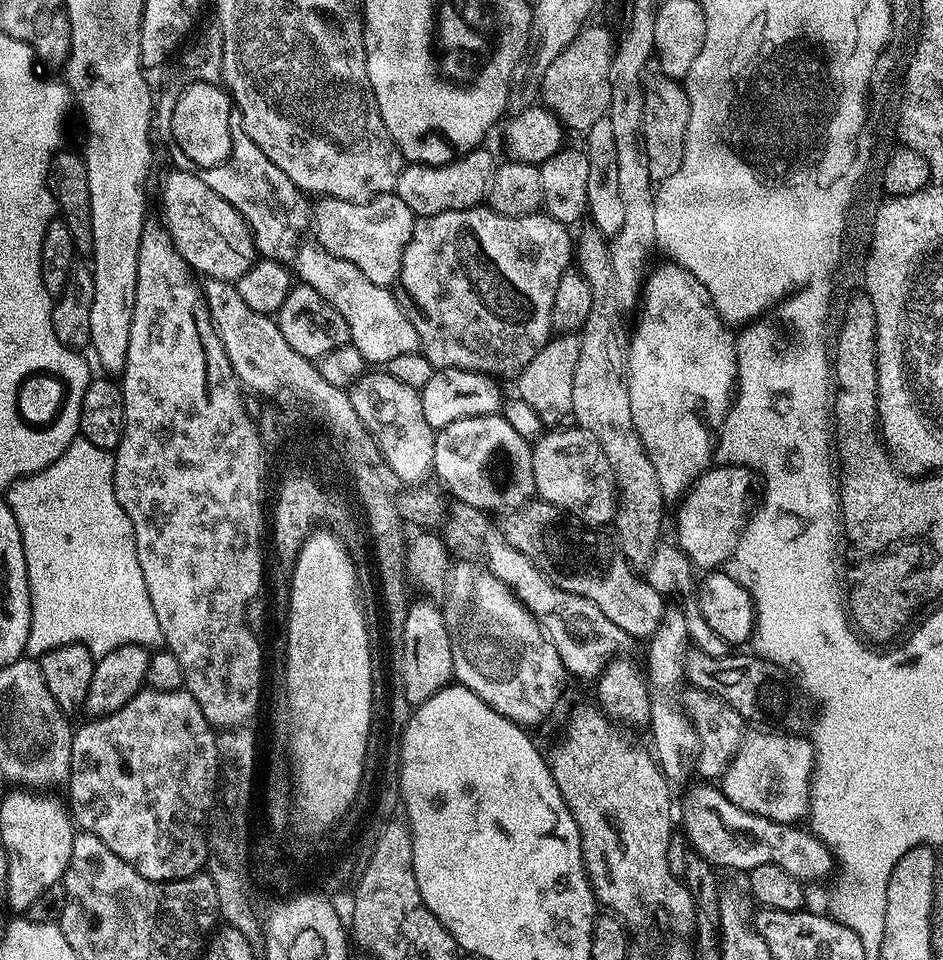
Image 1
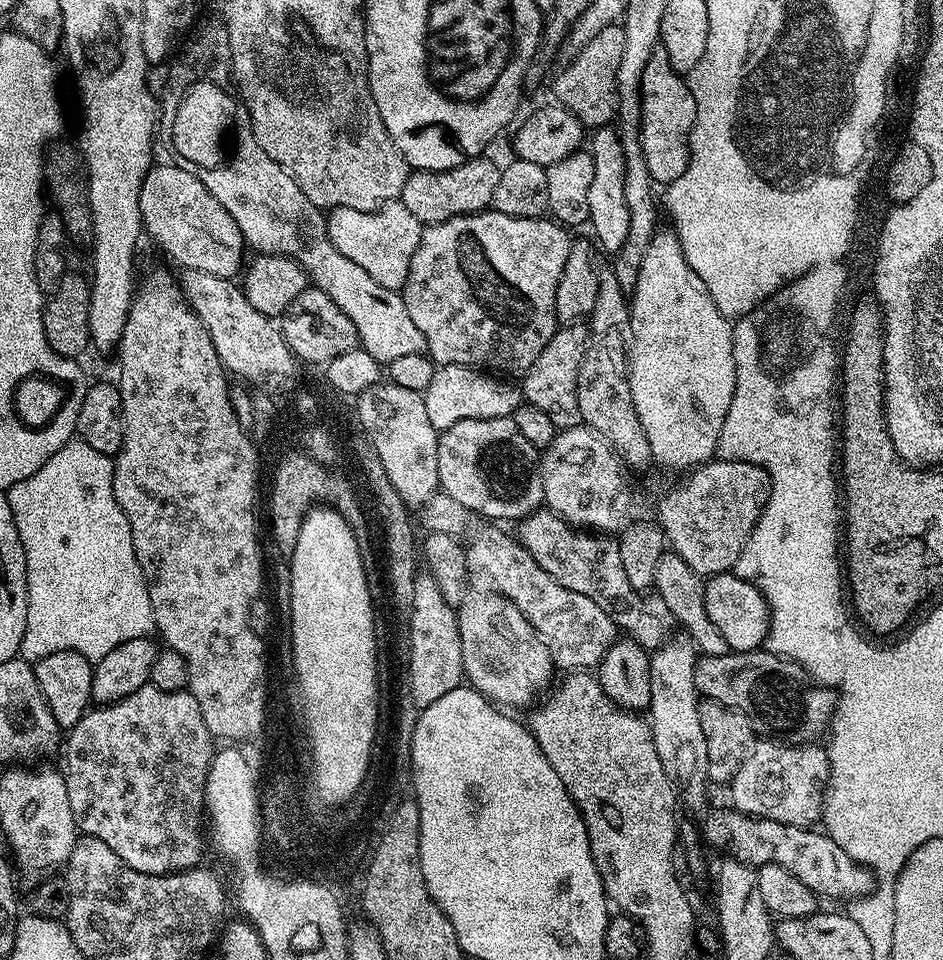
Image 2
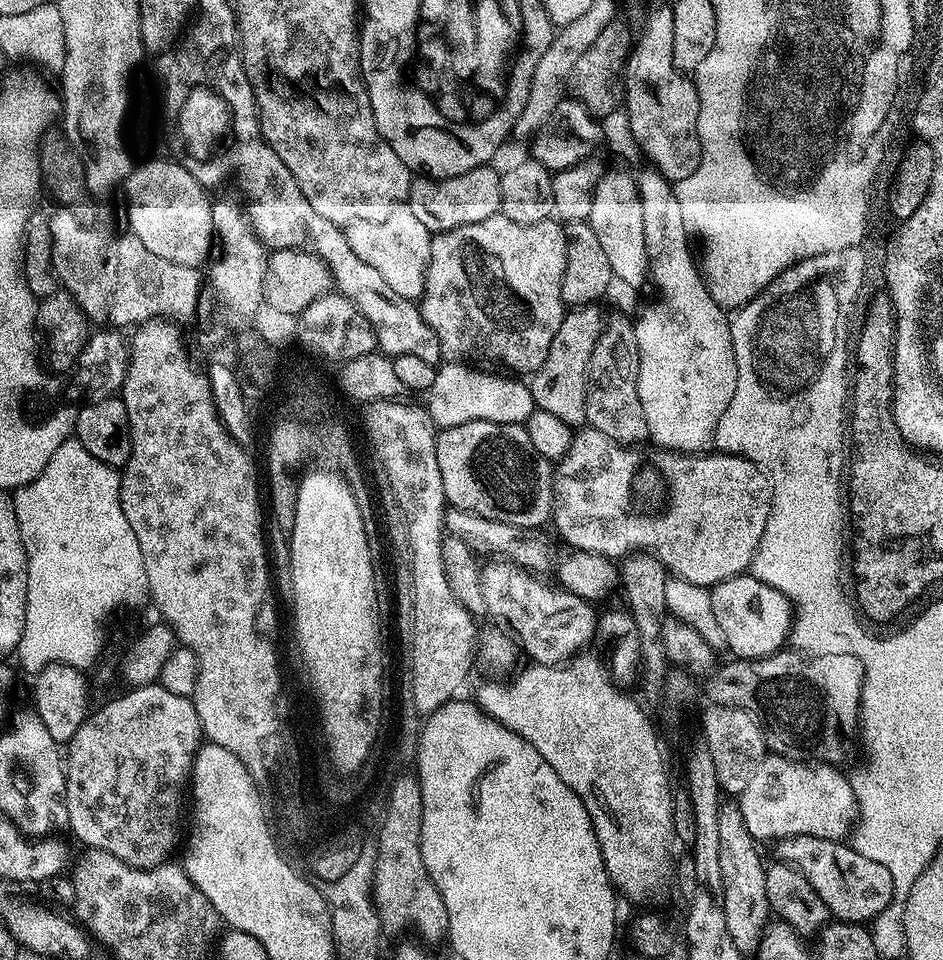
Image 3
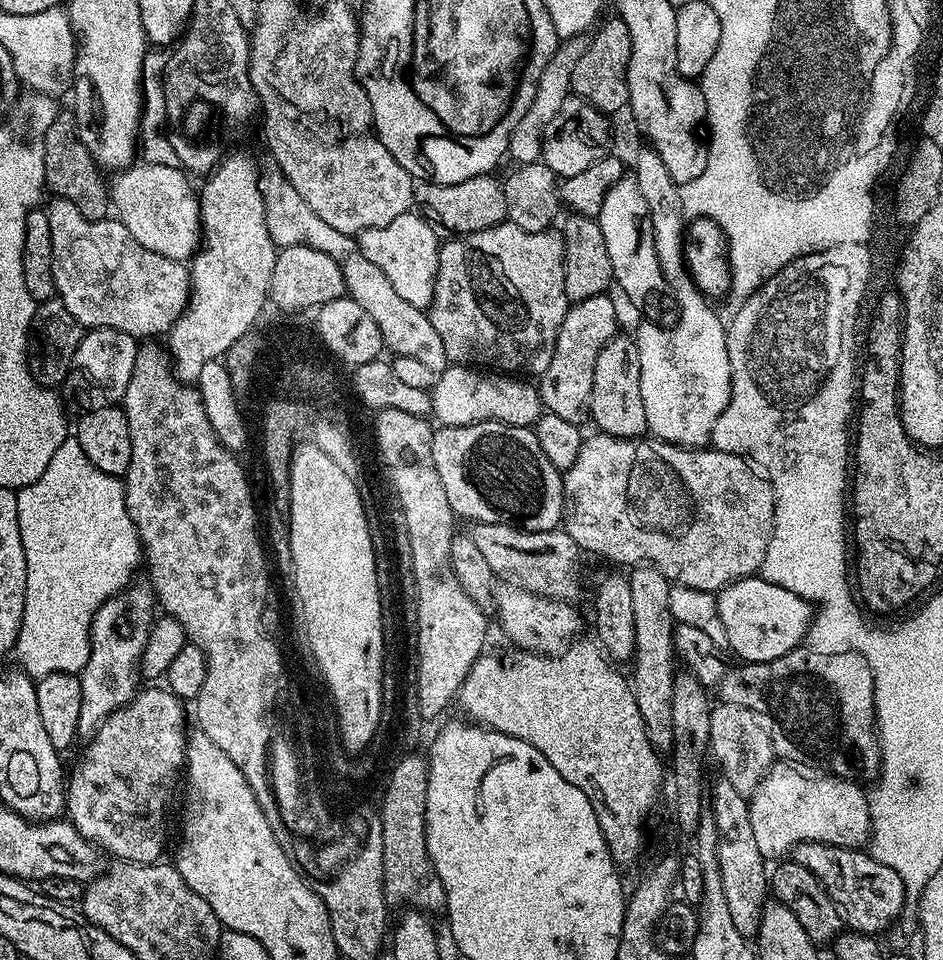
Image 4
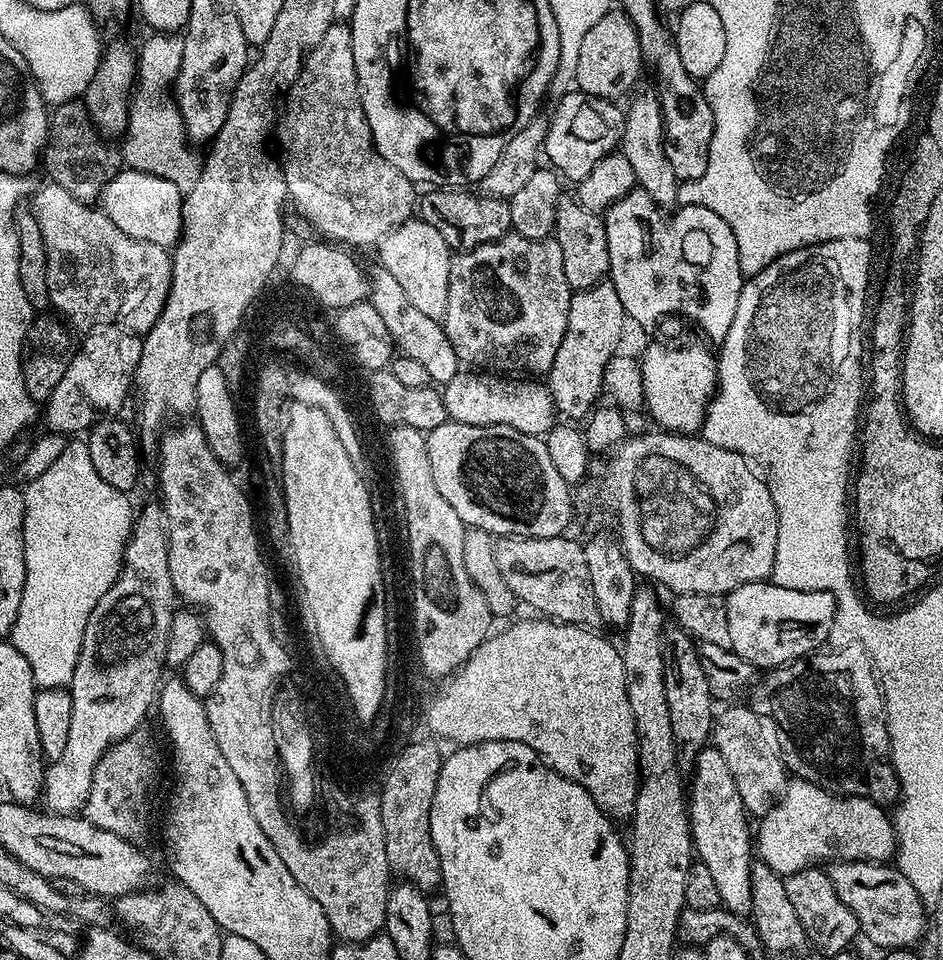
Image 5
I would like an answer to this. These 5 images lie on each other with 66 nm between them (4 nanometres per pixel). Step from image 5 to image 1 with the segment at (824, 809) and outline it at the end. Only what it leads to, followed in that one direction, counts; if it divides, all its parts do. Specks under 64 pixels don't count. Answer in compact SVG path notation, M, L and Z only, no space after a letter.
M756 732L745 735L740 742L740 748L729 762L722 777L722 791L734 806L746 810L755 816L770 818L779 824L796 824L808 815L808 797L814 753L811 739L800 736L783 736L780 732Z

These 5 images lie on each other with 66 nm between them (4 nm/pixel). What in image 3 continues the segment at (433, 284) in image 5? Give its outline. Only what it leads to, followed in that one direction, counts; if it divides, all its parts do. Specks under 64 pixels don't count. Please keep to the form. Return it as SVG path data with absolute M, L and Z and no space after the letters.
M407 206L395 208L390 214L390 218L386 218L382 222L354 220L344 228L344 237L350 244L350 250L354 250L354 254L358 254L358 258L362 258L362 262L367 262L374 270L378 270L378 275L387 282L390 290L394 290L394 294L402 294L402 298L413 302L419 301L420 295L424 293L424 275L432 249L433 233L428 232L426 226L422 226L422 222L418 222L418 218L414 218L414 214Z

